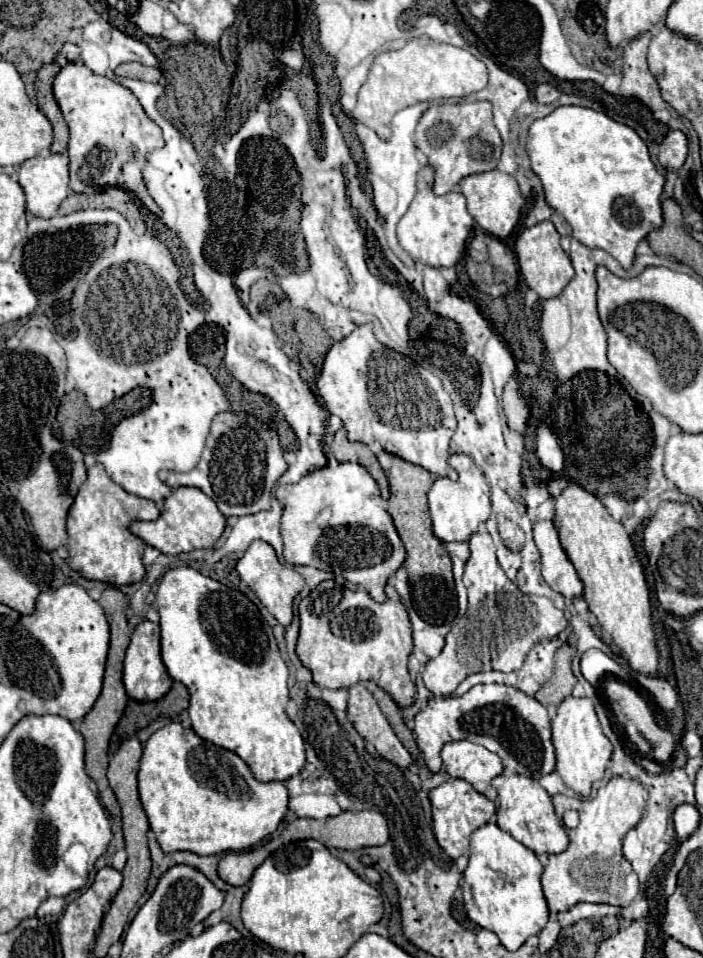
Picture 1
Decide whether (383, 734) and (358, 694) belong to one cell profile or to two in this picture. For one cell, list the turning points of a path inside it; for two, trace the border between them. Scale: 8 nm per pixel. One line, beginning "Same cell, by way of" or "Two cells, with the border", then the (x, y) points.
Same cell, by way of (369, 717)

